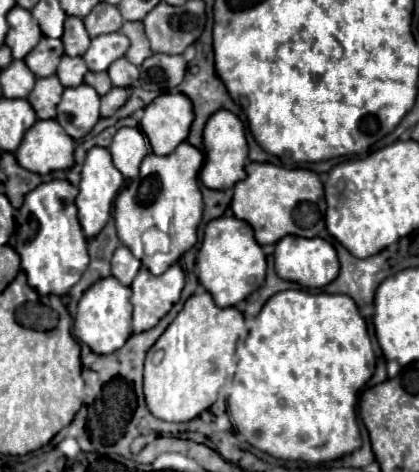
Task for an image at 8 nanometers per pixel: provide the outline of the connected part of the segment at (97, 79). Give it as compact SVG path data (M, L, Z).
M87 72L85 74L85 82L89 86L93 86L99 96L107 94L111 90L111 86L113 86L111 80L109 80L109 76L107 76L107 72Z

